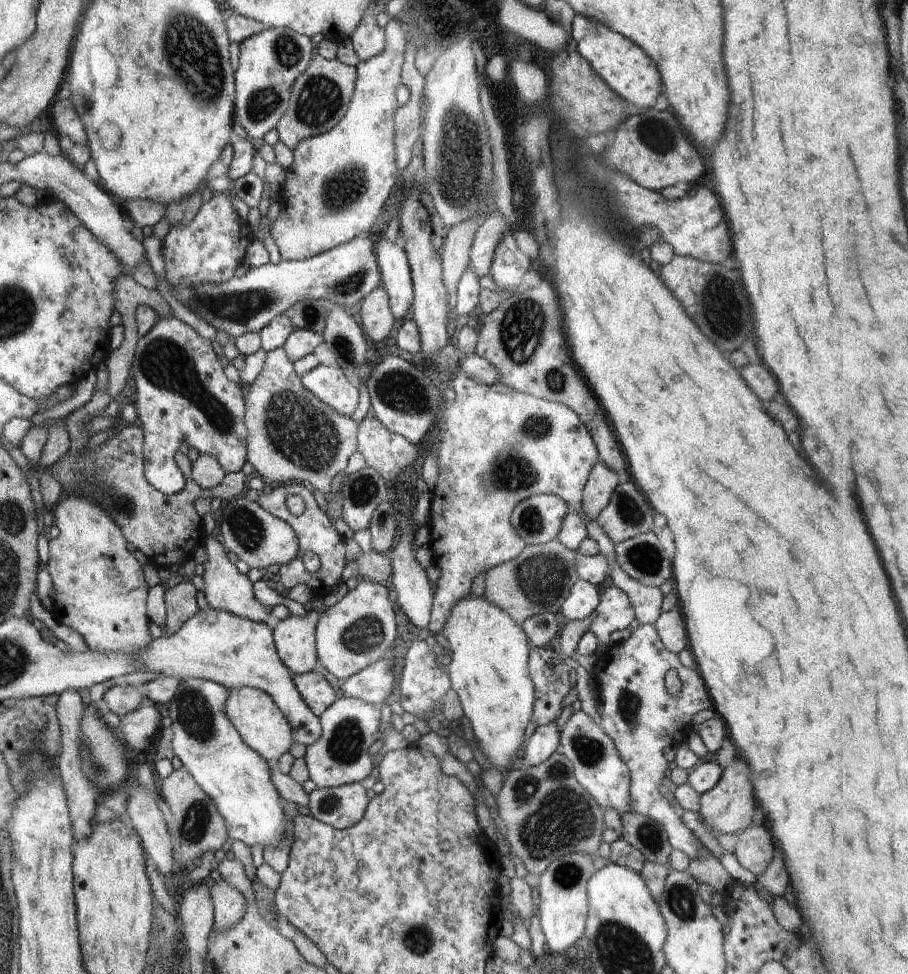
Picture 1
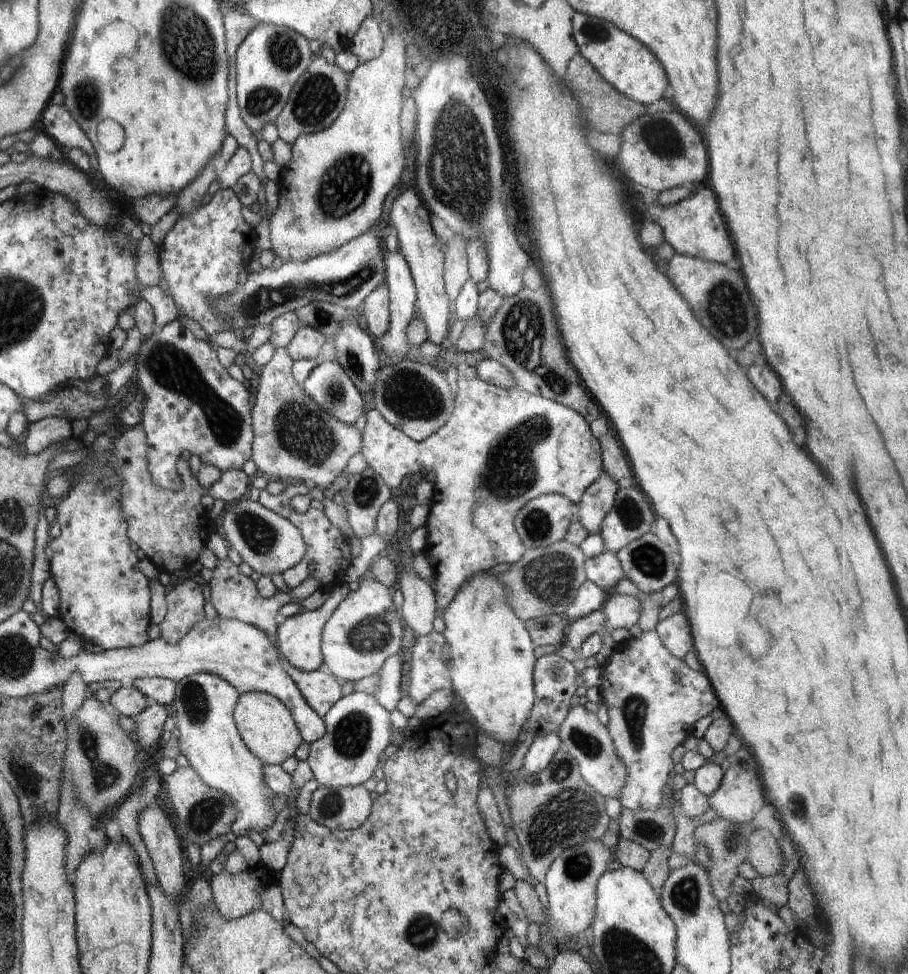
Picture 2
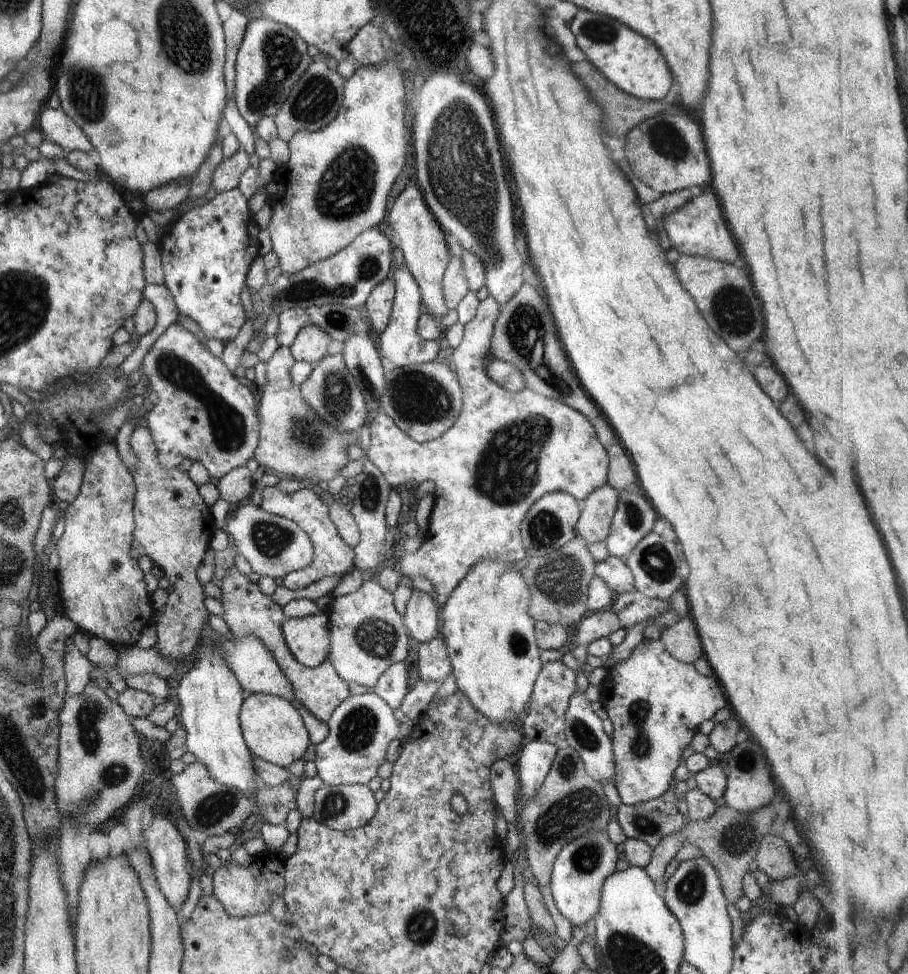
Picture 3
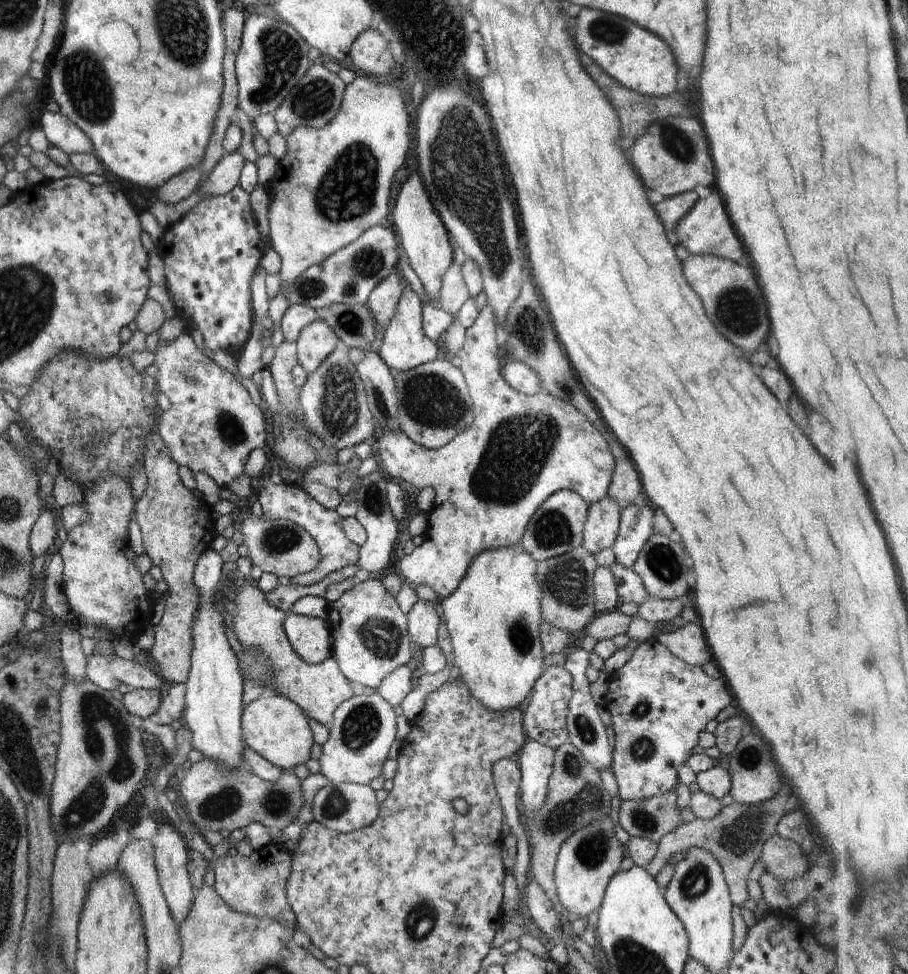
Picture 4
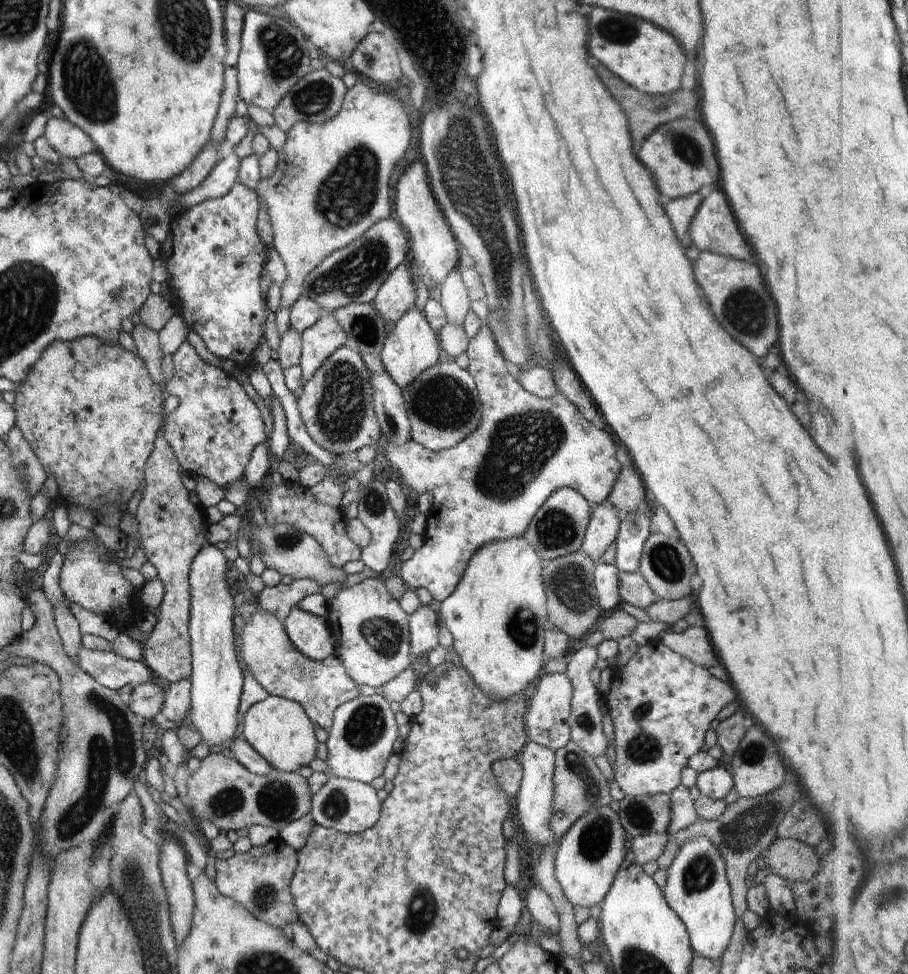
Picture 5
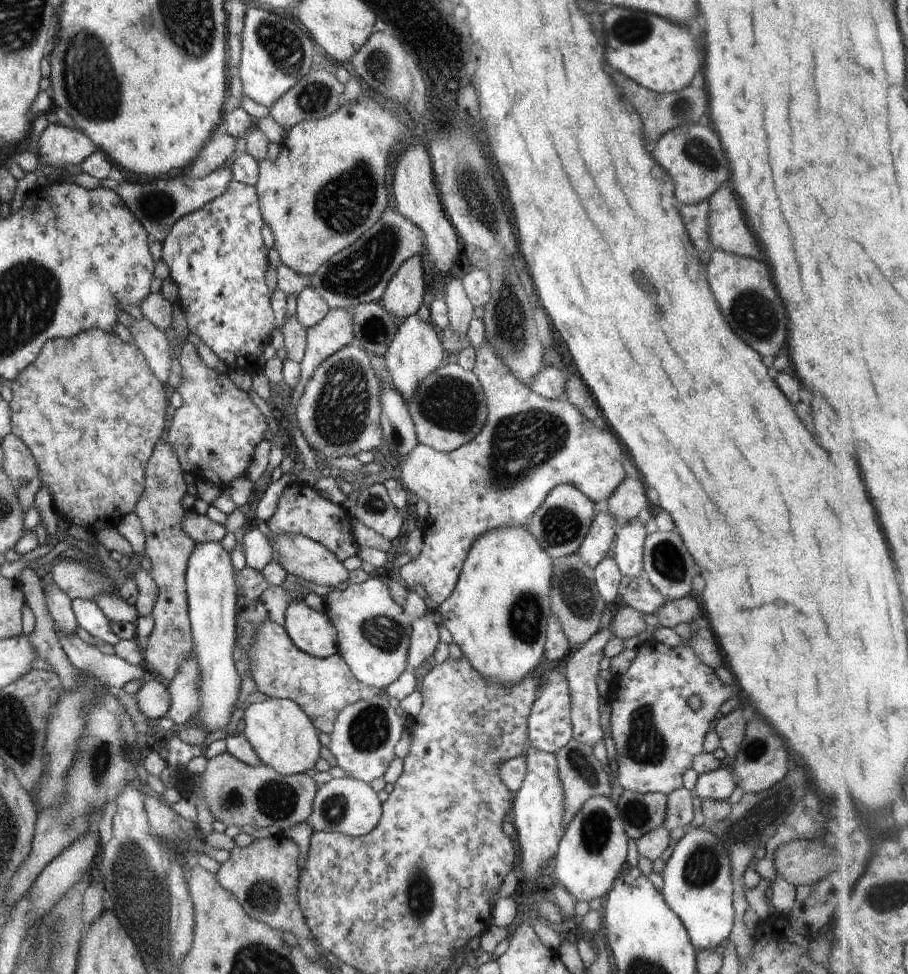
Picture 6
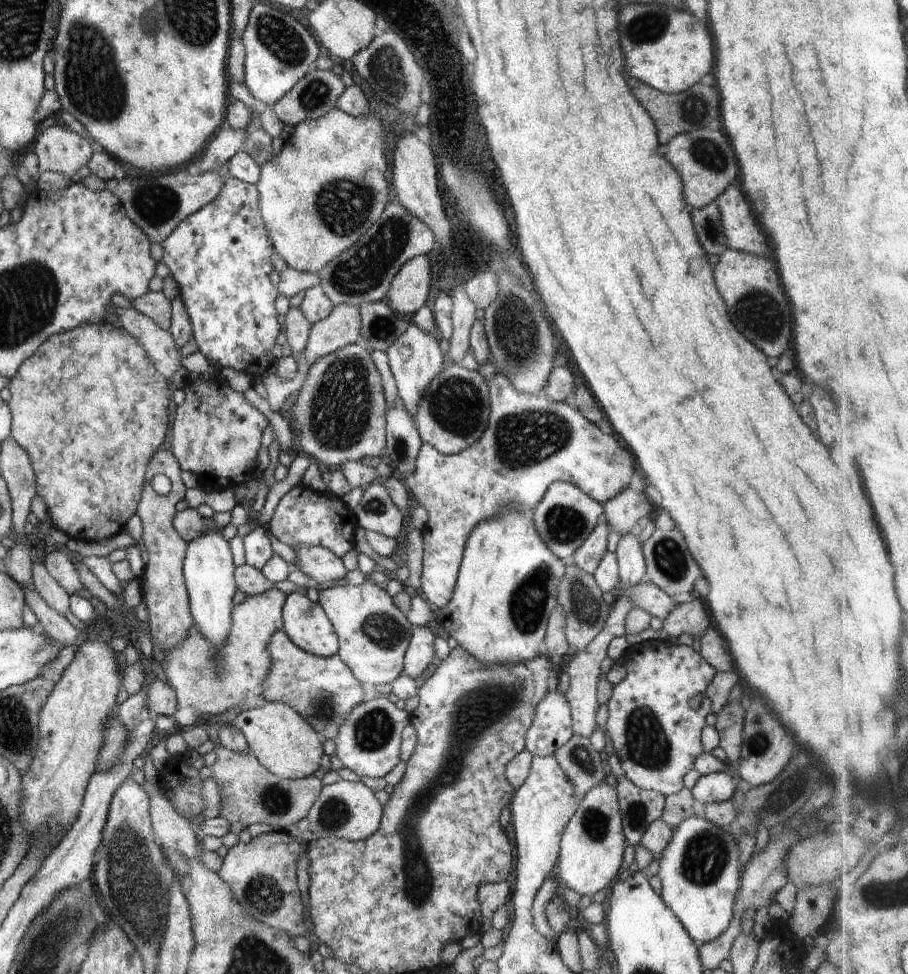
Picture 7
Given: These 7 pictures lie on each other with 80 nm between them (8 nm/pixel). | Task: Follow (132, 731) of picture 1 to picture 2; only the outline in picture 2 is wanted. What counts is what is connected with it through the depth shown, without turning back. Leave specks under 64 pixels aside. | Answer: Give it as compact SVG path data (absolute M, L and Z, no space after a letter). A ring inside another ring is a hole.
M147 698L147 703L144 712L132 717L137 724L134 738L139 746L148 746L156 742L158 737L164 736L164 722L169 717L164 705L158 704L151 698Z

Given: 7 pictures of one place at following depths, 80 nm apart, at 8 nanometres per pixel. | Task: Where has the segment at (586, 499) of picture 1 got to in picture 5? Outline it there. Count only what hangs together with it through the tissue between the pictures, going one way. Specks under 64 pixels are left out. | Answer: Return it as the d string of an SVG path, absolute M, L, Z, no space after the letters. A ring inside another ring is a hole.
M608 501L593 506L581 549L595 562L600 561L602 554L617 539L621 521L622 516L617 508L608 504Z

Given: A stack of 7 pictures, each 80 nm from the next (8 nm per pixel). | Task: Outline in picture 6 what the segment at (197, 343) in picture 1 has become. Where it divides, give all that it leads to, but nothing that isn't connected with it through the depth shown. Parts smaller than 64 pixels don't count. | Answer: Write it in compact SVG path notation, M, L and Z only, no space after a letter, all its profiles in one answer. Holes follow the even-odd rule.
M189 341L181 348L178 360L182 367L182 380L176 391L182 396L183 403L176 409L170 422L168 443L175 450L184 474L191 473L196 480L211 482L225 490L235 478L246 477L256 445L263 439L264 432L268 429L268 422L250 395L238 389L227 374L219 374L216 370L206 367L197 349Z

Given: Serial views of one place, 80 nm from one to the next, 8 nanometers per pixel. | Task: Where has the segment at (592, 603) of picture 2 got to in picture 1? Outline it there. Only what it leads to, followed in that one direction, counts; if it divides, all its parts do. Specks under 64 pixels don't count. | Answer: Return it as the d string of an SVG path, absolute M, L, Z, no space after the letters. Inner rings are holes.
M578 580L562 602L562 614L572 621L589 618L600 603L599 590L600 588L588 582Z

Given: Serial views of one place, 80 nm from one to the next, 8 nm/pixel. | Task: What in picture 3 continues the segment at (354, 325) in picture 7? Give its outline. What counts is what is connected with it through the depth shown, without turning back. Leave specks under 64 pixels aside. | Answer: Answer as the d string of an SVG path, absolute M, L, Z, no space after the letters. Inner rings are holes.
M306 325L300 329L296 340L290 347L296 361L306 361L315 364L328 353L328 344L332 337L316 325Z

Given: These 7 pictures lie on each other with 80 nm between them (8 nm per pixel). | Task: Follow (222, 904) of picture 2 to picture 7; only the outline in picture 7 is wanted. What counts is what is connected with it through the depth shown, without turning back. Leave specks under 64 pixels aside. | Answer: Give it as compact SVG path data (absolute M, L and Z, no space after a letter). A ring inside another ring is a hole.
M287 829L262 834L252 838L248 843L239 843L228 849L228 855L223 858L223 864L217 876L228 884L240 907L253 919L280 930L290 939L310 936L308 923L303 916L304 908L297 884L297 864L306 849L307 844L299 837L291 836Z

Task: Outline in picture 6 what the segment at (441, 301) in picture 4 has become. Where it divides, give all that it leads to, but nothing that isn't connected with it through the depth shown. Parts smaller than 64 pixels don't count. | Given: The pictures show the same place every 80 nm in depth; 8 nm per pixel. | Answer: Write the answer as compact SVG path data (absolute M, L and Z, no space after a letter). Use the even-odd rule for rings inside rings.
M454 274L447 282L445 299L449 327L460 337L466 337L470 321L474 318L474 305L465 293L462 278Z

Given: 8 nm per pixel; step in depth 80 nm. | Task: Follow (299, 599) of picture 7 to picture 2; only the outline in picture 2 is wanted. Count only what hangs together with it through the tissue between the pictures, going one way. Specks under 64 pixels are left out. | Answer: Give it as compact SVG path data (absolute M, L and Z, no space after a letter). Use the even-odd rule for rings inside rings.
M345 579L343 583L336 585L329 591L329 598L318 608L318 610L304 610L301 614L288 618L283 623L278 623L276 628L276 636L274 636L274 645L276 646L281 658L288 661L292 666L303 671L313 671L319 669L323 665L322 654L320 650L322 630L326 622L330 620L330 616L334 610L338 608L340 602L348 596L350 589L348 581Z

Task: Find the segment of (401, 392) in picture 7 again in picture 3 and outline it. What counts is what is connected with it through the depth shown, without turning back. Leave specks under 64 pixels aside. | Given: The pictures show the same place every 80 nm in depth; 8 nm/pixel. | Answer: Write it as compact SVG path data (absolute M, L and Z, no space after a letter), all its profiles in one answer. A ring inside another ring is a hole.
M395 263L393 264L390 277L395 284L395 299L393 300L391 317L384 332L373 336L377 342L380 355L388 358L397 367L433 361L438 356L441 347L438 341L424 340L418 334L417 322L419 316L422 314L424 304L416 279L410 274L406 266L398 267Z

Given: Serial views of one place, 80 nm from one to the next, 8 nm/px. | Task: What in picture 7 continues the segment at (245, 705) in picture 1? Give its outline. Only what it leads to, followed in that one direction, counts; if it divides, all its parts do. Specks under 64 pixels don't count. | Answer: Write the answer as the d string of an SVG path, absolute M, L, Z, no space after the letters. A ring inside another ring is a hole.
M267 703L242 711L232 725L245 737L249 750L271 774L282 779L310 777L321 766L323 739L303 720L300 714L283 703Z

